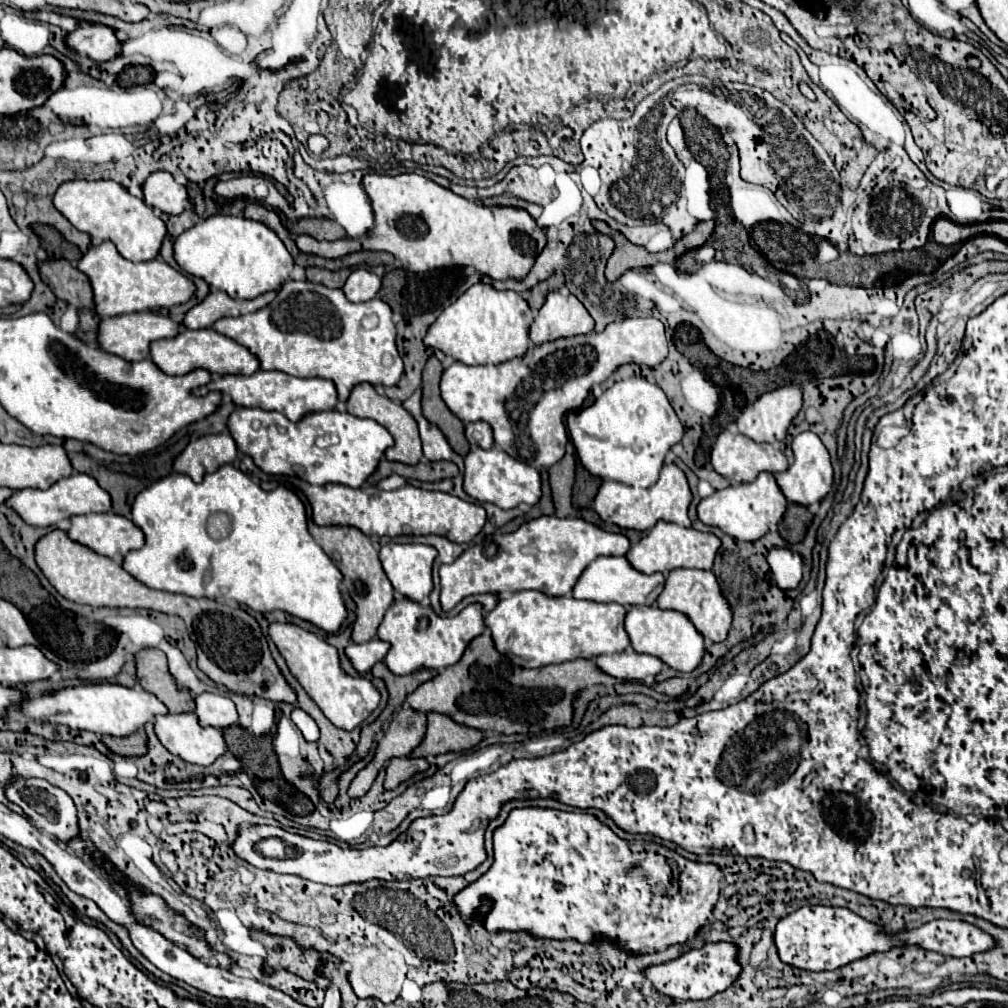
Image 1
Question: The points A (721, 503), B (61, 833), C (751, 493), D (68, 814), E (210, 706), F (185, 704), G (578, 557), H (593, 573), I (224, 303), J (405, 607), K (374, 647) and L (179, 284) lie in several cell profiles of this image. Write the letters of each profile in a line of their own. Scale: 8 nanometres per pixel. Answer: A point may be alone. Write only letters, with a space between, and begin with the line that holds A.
A C
B D
E
F
G
H
I
J
K
L

